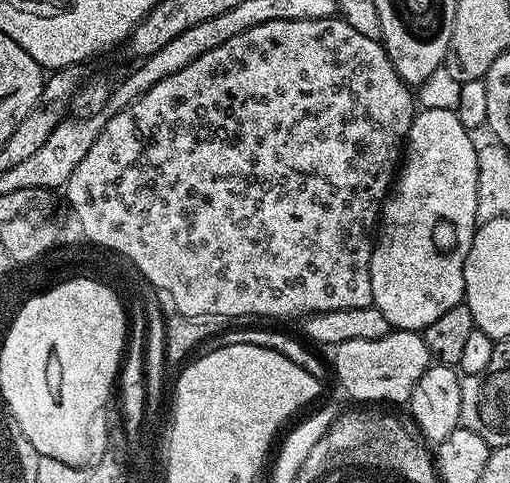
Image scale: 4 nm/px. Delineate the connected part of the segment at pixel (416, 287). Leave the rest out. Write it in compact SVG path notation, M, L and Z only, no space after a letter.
M421 109L420 111L414 112L413 122L409 128L409 135L403 146L403 164L400 166L399 172L396 174L395 184L391 189L391 195L386 196L381 206L379 232L376 234L373 254L371 255L372 305L379 311L383 311L383 315L387 318L387 323L394 330L408 329L410 331L423 331L431 323L435 323L435 319L439 319L439 315L451 311L451 307L462 304L465 296L465 280L463 279L465 260L467 259L467 251L471 251L473 234L477 232L479 224L477 220L477 212L475 211L475 203L477 202L478 146L476 144L473 145L473 141L469 137L472 137L470 130L465 129L463 123L459 123L459 119L454 110Z

